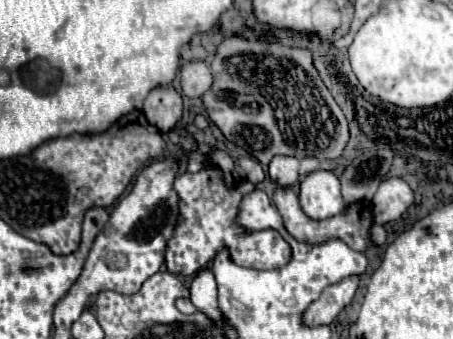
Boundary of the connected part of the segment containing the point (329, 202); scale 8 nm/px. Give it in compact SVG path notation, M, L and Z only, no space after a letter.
M313 171L301 181L299 203L307 217L315 221L335 217L345 209L341 197L341 183L331 171Z

